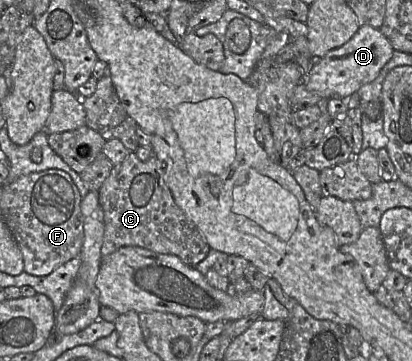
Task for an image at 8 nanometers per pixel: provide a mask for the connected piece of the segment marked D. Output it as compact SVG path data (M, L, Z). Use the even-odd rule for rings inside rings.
M360 26L354 36L342 46L332 49L325 56L316 58L302 82L307 89L324 100L332 97L348 99L363 85L372 82L394 52L388 38L379 28Z

